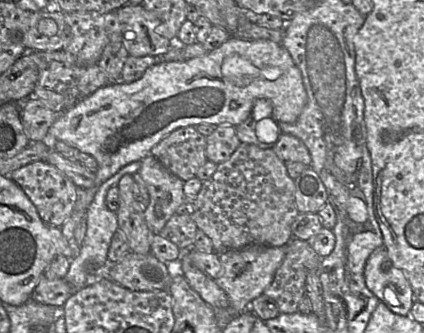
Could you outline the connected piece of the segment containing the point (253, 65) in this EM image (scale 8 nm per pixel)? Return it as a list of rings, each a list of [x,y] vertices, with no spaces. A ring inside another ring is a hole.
[[[231,36],[221,46],[203,56],[185,60],[158,61],[138,80],[131,83],[117,81],[98,89],[60,113],[48,132],[49,141],[63,141],[80,152],[91,155],[98,164],[95,172],[96,185],[92,188],[77,187],[77,200],[72,213],[60,227],[62,235],[70,245],[74,240],[75,228],[79,221],[86,217],[98,186],[127,164],[141,161],[148,156],[157,143],[177,128],[196,127],[203,123],[236,127],[251,115],[253,108],[258,117],[264,117],[263,115],[267,113],[273,121],[294,123],[303,111],[306,102],[307,93],[302,74],[288,50],[281,43],[266,39],[245,39],[238,36]]]

